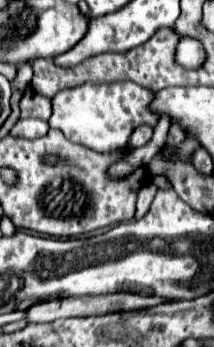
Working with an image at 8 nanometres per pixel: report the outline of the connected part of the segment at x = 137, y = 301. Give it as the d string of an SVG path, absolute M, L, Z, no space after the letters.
M117 293L117 295L85 295L85 297L69 297L69 299L53 299L49 303L37 303L27 309L29 323L47 323L65 317L87 317L87 315L105 315L113 311L131 311L161 305L169 299L157 299L153 295L133 295L133 293Z

